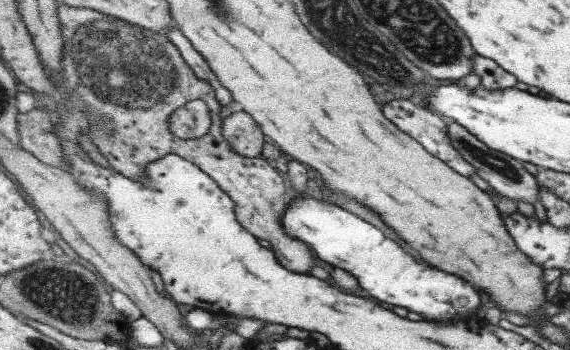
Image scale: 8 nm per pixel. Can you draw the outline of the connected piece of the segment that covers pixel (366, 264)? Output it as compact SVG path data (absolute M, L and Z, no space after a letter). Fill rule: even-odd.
M296 197L287 205L283 227L292 238L310 245L321 260L355 276L361 288L381 304L404 307L425 316L428 321L455 323L475 319L476 313L468 312L484 302L478 289L460 276L448 274L412 255L401 243L388 238L385 231L336 204ZM456 314L462 314L462 318L454 319Z

